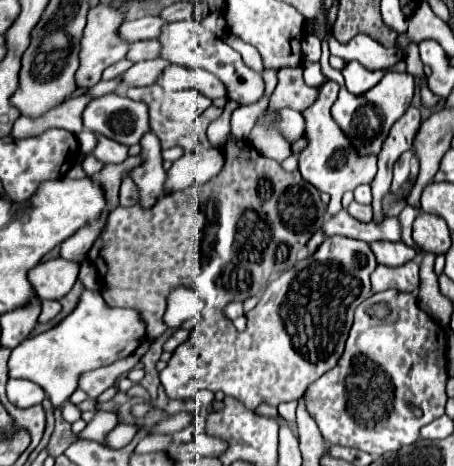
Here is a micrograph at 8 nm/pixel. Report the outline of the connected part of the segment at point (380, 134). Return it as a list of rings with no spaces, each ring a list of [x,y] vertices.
[[[388,72],[382,78],[382,82],[378,82],[372,90],[368,90],[362,96],[348,94],[348,90],[344,90],[342,86],[338,100],[332,106],[332,118],[336,120],[336,124],[346,134],[346,138],[360,156],[376,156],[382,148],[382,142],[388,136],[390,126],[406,112],[412,96],[414,96],[414,78],[410,74]]]

